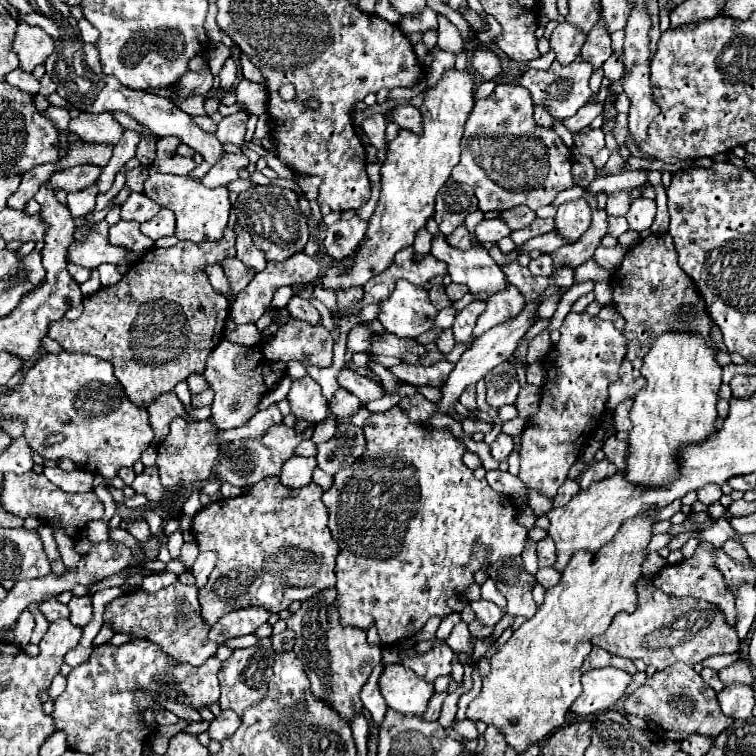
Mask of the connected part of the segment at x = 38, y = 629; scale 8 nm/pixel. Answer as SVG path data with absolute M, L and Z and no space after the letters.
M32 604L32 606L28 606L28 610L34 614L34 618L36 618L36 626L34 626L34 632L32 632L32 644L38 644L38 640L42 638L42 634L48 630L48 620L40 614L40 610L38 610L38 604Z

